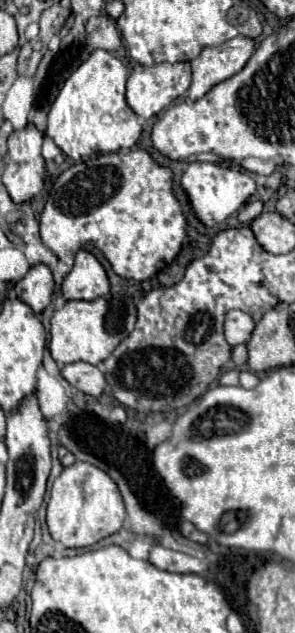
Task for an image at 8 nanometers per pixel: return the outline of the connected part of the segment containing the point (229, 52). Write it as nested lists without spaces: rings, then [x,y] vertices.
[[[234,37],[218,47],[204,47],[200,57],[192,61],[192,85],[188,97],[192,101],[204,97],[214,85],[236,75],[252,57],[254,41],[248,37]]]

